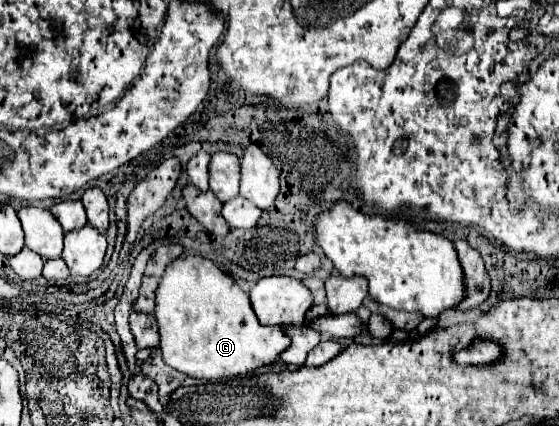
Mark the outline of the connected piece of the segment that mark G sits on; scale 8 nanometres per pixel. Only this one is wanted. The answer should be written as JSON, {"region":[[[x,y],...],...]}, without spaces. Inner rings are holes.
{"region":[[[200,254],[180,256],[166,266],[156,288],[154,316],[160,332],[162,360],[192,378],[224,378],[246,374],[248,370],[274,362],[280,352],[290,346],[290,338],[286,338],[282,326],[262,326],[250,306],[248,294],[212,260]]]}

